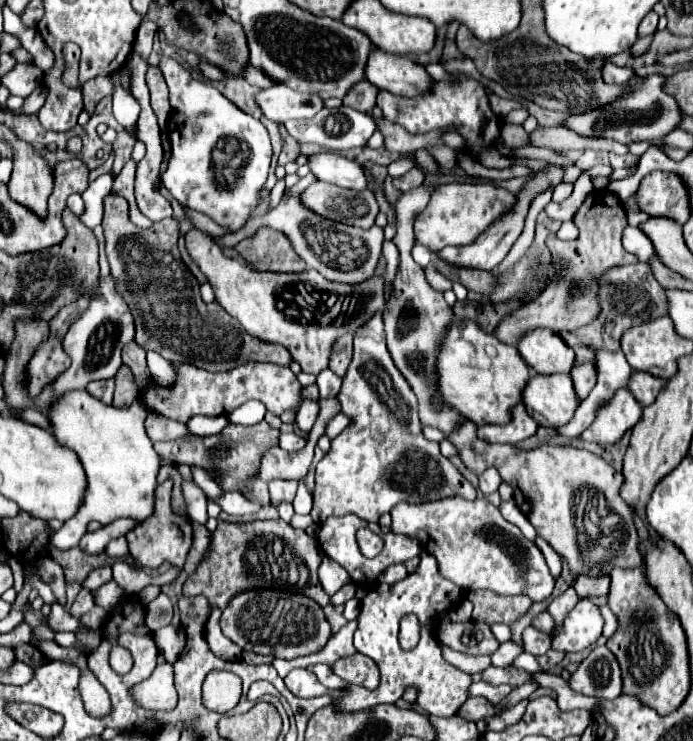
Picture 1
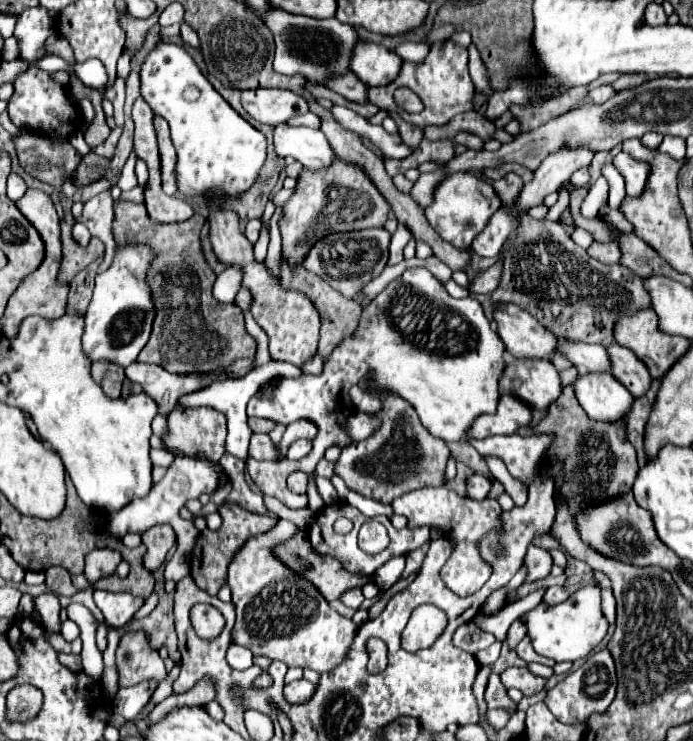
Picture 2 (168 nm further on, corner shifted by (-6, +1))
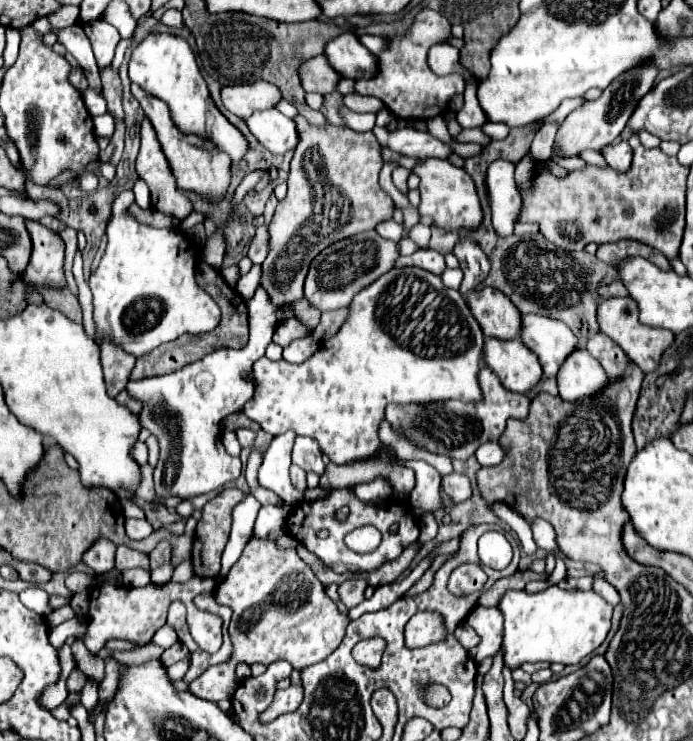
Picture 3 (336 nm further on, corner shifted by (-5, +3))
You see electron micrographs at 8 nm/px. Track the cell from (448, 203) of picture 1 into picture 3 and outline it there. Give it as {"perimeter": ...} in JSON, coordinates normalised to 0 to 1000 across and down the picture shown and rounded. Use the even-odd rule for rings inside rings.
{"perimeter":[[[620,212],[609,223],[600,223],[595,231],[606,239],[606,263],[609,263],[603,279],[606,290],[620,293],[629,301],[629,306],[641,312],[664,312],[664,309],[678,312],[696,304],[698,287],[687,260],[687,250],[667,225],[652,223],[646,215]]]}

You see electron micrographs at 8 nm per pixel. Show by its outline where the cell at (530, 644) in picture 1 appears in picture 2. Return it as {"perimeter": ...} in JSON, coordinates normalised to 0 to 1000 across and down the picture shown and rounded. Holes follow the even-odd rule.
{"perimeter":[[[758,860],[749,870],[746,870],[746,884],[758,892],[758,895],[784,895],[784,897],[792,897],[792,900],[798,900],[801,897],[801,892],[795,892],[795,889],[789,889],[789,887],[781,887],[781,884],[775,884],[772,879],[769,879],[769,873],[766,873],[766,868],[763,868],[763,860]]]}

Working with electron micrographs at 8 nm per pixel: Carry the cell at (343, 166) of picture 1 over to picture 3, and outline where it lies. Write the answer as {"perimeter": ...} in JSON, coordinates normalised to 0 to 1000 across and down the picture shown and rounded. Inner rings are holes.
{"perimeter":[[[401,147],[372,150],[355,161],[369,188],[395,209],[424,204],[430,196],[430,174],[421,161],[407,155]]]}

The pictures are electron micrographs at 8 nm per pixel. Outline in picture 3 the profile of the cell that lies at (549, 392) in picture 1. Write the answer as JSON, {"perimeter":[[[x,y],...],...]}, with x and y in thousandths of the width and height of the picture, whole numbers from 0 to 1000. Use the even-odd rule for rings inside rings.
{"perimeter":[[[704,457],[698,490],[722,509],[722,517],[742,530],[762,530],[782,511],[779,487],[750,457],[730,463]]]}

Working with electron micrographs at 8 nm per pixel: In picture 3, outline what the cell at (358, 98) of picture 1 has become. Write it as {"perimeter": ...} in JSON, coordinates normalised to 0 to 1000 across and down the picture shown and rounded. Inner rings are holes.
{"perimeter":[[[459,74],[459,77],[436,85],[433,107],[436,107],[436,117],[442,123],[456,123],[456,126],[468,128],[468,126],[482,126],[488,120],[488,112],[494,104],[479,93],[470,74]]]}

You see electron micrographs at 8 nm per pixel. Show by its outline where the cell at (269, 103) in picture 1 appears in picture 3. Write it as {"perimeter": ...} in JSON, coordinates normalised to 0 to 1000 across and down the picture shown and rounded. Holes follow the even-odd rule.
{"perimeter":[[[367,109],[352,115],[329,115],[320,117],[320,139],[329,150],[343,158],[358,161],[369,150],[392,147],[407,136],[407,126],[401,117],[384,109]]]}

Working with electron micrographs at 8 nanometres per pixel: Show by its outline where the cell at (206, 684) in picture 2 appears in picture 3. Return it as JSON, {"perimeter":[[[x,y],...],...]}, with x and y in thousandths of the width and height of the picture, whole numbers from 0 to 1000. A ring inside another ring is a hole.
{"perimeter":[[[361,727],[346,754],[335,762],[323,787],[312,795],[317,816],[335,819],[332,862],[338,884],[332,895],[300,900],[286,916],[271,924],[271,933],[297,946],[332,943],[341,916],[341,895],[352,892],[390,897],[398,889],[413,889],[427,906],[436,906],[453,895],[468,892],[496,860],[505,841],[502,830],[494,830],[485,814],[470,803],[465,787],[450,776],[447,765],[430,752],[424,738],[407,741],[392,727]]]}

